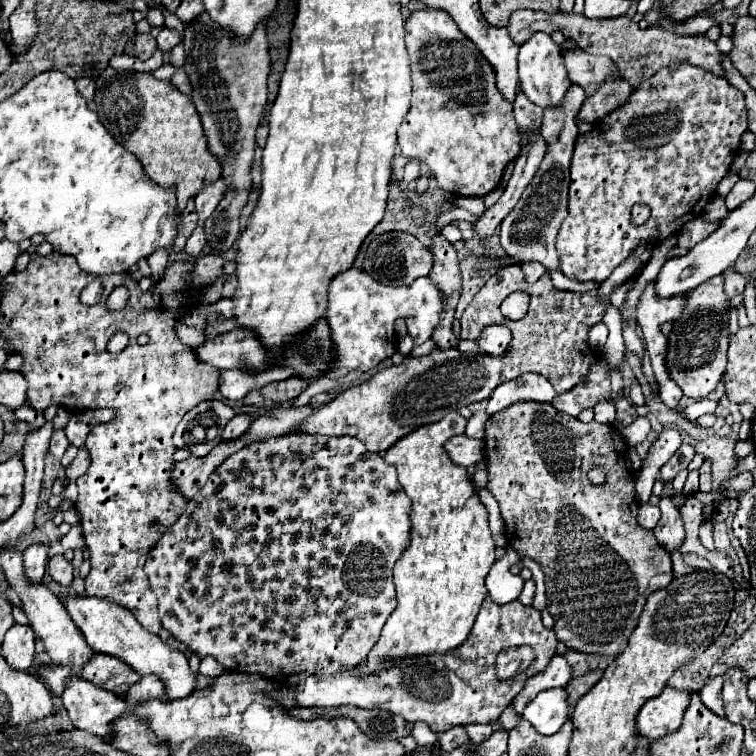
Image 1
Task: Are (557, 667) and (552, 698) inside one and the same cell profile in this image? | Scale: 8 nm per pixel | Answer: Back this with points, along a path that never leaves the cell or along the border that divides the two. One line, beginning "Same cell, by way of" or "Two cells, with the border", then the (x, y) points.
Two cells, with the border (520, 714), (524, 710), (525, 704), (529, 703), (529, 700), (534, 699), (540, 691), (563, 687)

